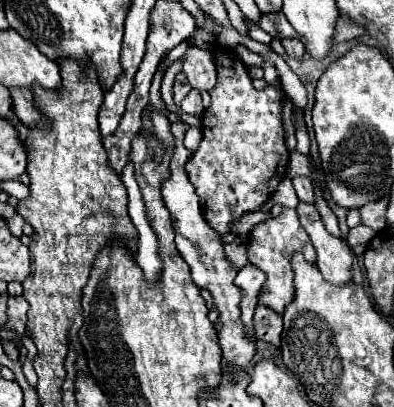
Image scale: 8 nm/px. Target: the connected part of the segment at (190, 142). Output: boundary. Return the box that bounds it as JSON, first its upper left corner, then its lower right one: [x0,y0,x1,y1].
[185,126,201,154]

